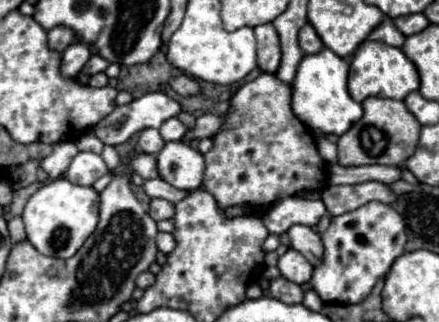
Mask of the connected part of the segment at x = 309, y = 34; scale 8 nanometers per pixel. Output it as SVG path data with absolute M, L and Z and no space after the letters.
M306 24L306 26L302 28L302 32L298 34L298 40L300 40L300 48L302 48L304 54L318 54L318 52L324 48L322 40L318 38L316 30L314 30L310 24Z

